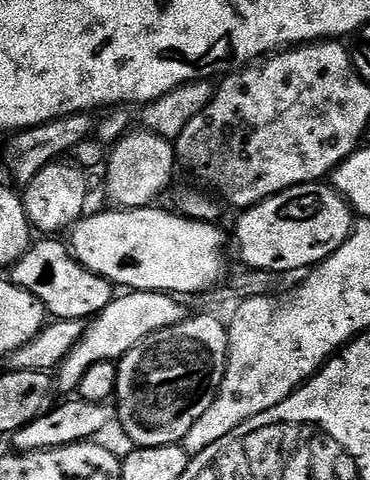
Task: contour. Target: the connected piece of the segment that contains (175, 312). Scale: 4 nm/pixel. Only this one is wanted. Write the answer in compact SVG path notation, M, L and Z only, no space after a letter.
M135 290L125 292L114 297L107 308L103 308L86 325L85 334L71 348L71 352L61 361L61 365L55 371L55 386L62 390L65 396L72 395L76 391L79 380L87 373L96 362L117 362L124 354L131 352L137 343L143 341L147 336L159 332L163 328L171 328L179 324L187 316L187 310L180 297L159 290Z

